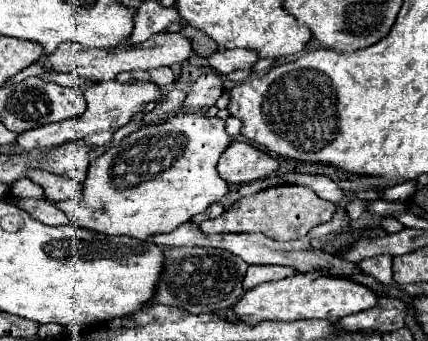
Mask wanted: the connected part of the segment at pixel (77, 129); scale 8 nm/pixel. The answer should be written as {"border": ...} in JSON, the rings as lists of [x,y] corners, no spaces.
{"border":[[[102,81],[102,83],[90,85],[84,91],[84,95],[86,95],[88,107],[80,117],[50,123],[50,125],[42,125],[42,127],[36,127],[32,131],[24,131],[24,133],[18,135],[16,143],[22,149],[44,149],[44,147],[56,147],[56,145],[68,143],[72,139],[84,139],[90,145],[96,145],[96,147],[106,145],[108,147],[112,143],[114,131],[118,131],[120,127],[130,123],[132,115],[142,111],[148,101],[158,101],[162,97],[162,91],[160,91],[160,87],[156,83],[134,81],[130,85],[122,85],[118,81]]]}

